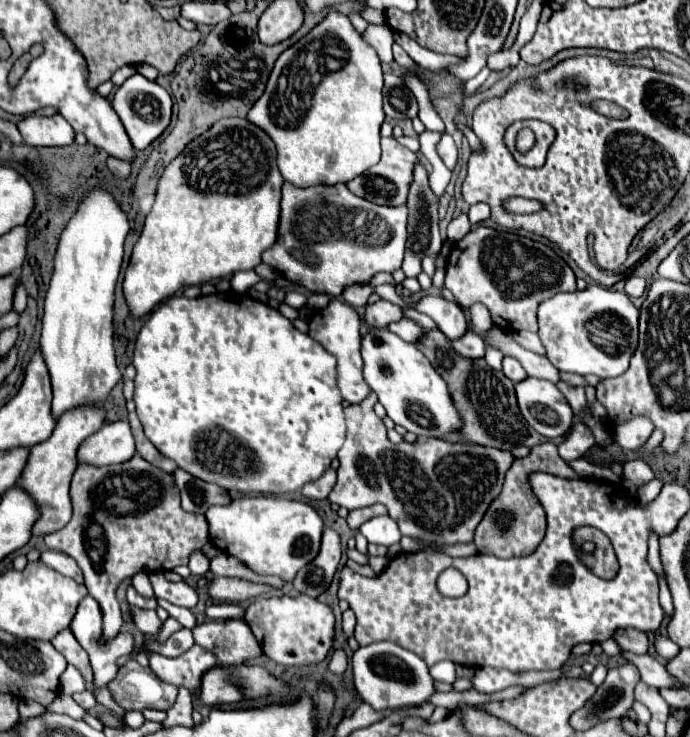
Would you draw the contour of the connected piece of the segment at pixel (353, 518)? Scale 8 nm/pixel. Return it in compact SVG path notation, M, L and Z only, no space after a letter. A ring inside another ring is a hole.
M373 504L373 506L361 508L361 510L353 510L353 512L349 512L349 516L347 516L347 524L349 524L353 530L357 530L363 522L367 522L367 520L373 518L373 516L381 516L381 514L387 514L385 506L381 506L381 504Z

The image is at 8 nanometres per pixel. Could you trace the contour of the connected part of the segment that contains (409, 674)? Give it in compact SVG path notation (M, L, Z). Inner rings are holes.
M375 642L369 646L361 646L353 652L351 664L357 692L361 694L363 702L371 704L375 710L423 704L435 692L433 678L425 662L417 654L411 654L409 650L405 652L401 646L393 642Z

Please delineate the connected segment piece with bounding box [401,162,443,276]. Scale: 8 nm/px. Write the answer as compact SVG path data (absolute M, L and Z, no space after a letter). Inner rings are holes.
M417 162L415 172L419 176L413 178L411 186L409 186L409 196L407 196L407 206L409 206L409 224L407 224L407 252L405 252L405 260L403 260L403 272L405 276L417 276L421 272L421 258L423 256L433 256L441 250L443 238L439 236L439 198L437 194L431 192L429 188L429 180L427 180L427 170L421 162Z

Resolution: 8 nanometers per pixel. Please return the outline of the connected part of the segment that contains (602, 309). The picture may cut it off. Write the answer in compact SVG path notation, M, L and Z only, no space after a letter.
M587 286L577 292L561 292L539 306L539 338L547 348L547 358L557 370L575 372L575 374L595 374L599 378L615 378L625 374L629 360L638 346L639 310L633 306L625 292L603 286Z

